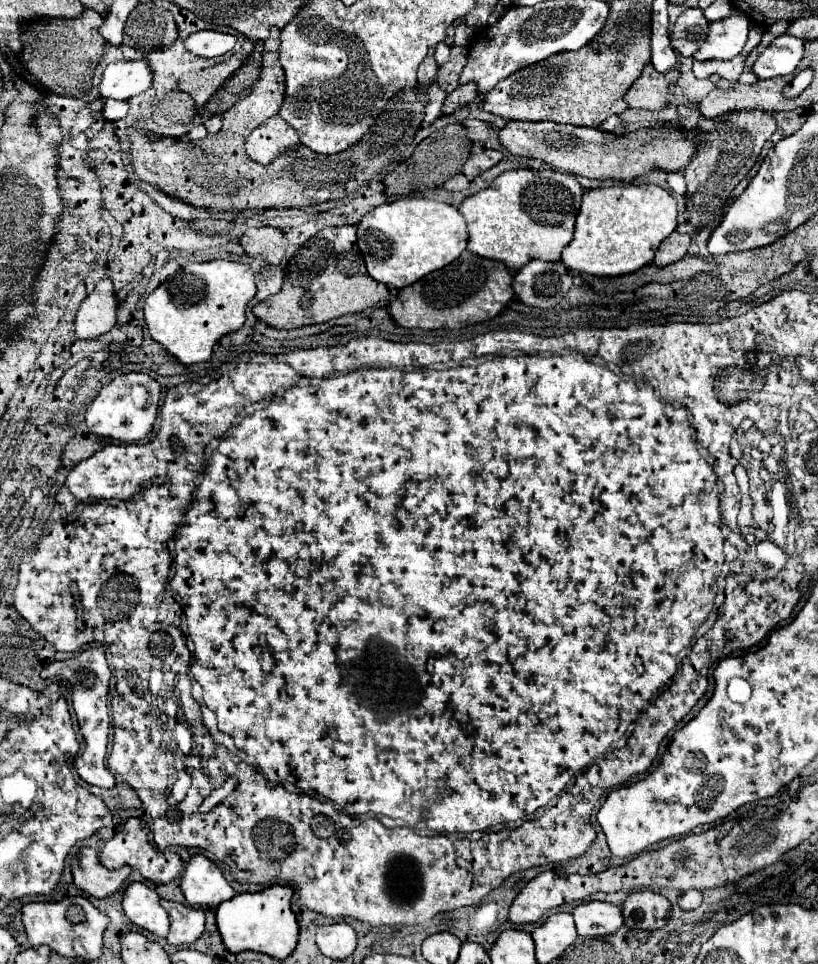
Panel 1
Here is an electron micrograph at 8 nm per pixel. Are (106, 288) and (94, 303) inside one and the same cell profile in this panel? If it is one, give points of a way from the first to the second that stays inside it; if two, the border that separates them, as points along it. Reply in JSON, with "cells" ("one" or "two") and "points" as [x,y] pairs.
{"cells":"one","points":[[104,299]]}

